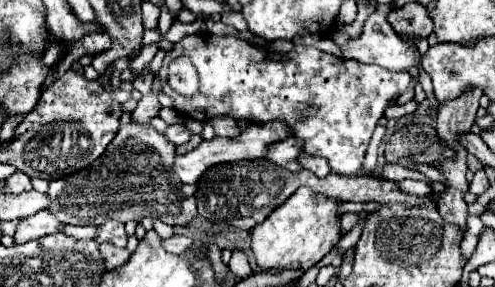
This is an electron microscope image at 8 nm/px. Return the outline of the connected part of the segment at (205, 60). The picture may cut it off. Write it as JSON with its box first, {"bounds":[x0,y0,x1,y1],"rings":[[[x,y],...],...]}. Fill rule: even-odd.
{"bounds":[158,33,412,175],"rings":[[[208,33],[206,35],[188,35],[180,43],[176,43],[174,49],[168,51],[158,75],[162,79],[164,93],[176,101],[176,111],[196,121],[208,121],[218,115],[228,115],[232,119],[246,119],[250,123],[266,123],[278,117],[286,117],[286,121],[290,121],[290,125],[296,129],[296,137],[302,137],[304,151],[308,155],[326,157],[332,171],[338,175],[356,175],[358,173],[378,119],[384,115],[388,103],[406,91],[412,79],[406,71],[394,73],[378,65],[362,65],[358,61],[342,63],[338,61],[336,55],[322,53],[316,47],[298,45],[290,53],[276,53],[272,49],[264,51],[262,47],[250,45],[238,37],[230,37],[230,35],[216,37]],[[178,55],[188,55],[200,77],[198,91],[190,97],[184,97],[176,93],[174,89],[168,89],[168,63],[170,59]],[[308,107],[318,107],[318,115],[310,119],[300,119],[300,113],[306,111]]]}

